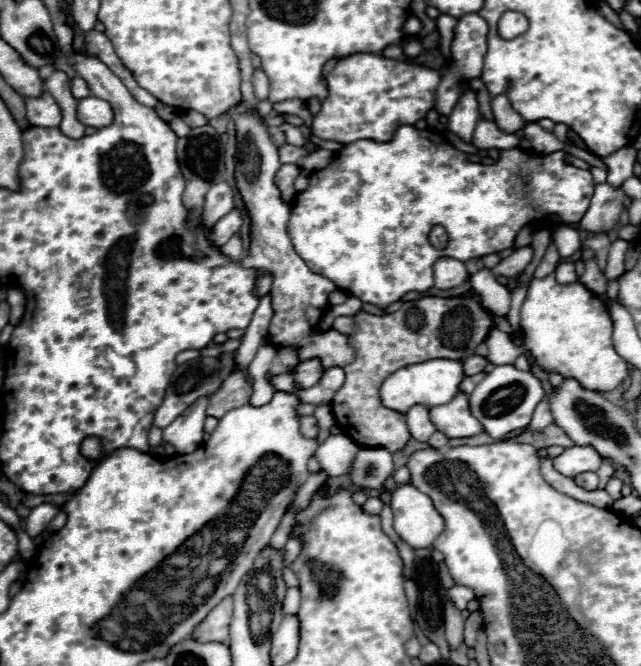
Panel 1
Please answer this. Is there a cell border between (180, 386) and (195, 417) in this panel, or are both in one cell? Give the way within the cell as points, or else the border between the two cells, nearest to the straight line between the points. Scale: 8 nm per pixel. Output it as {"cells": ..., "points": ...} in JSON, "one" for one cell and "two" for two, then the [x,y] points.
{"cells":"two","points":[[163,429],[169,427],[169,424],[172,424],[173,420],[177,419],[177,416],[183,414],[198,399],[205,396],[209,397]]}

